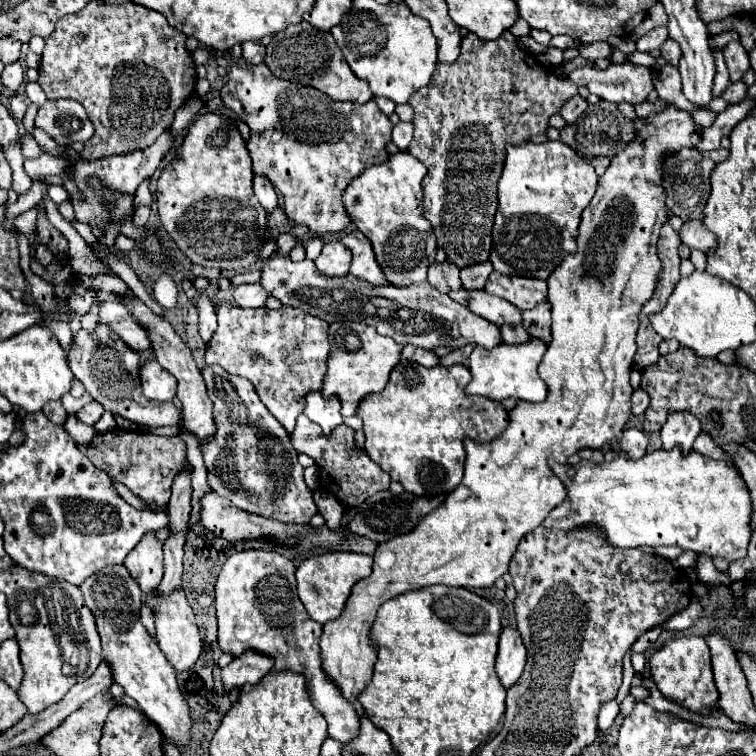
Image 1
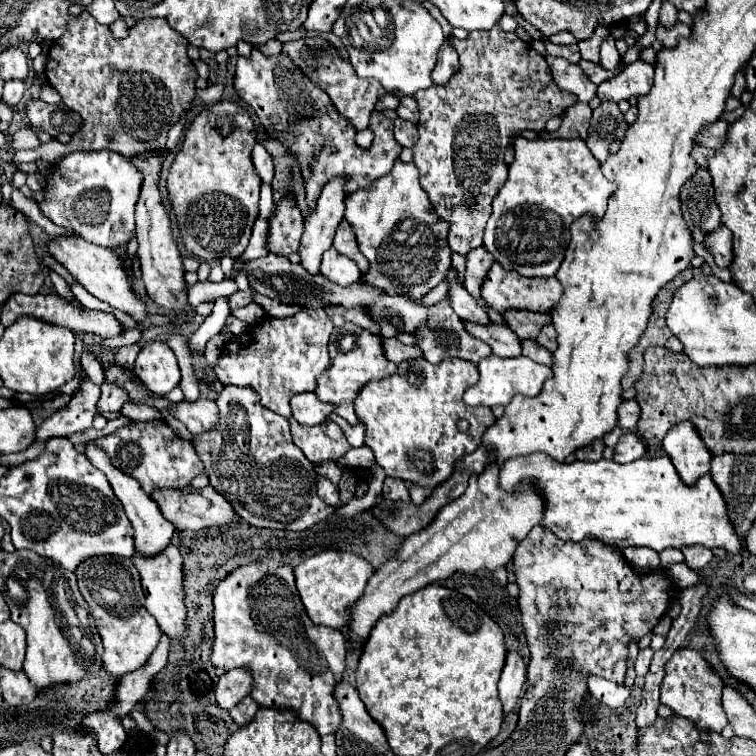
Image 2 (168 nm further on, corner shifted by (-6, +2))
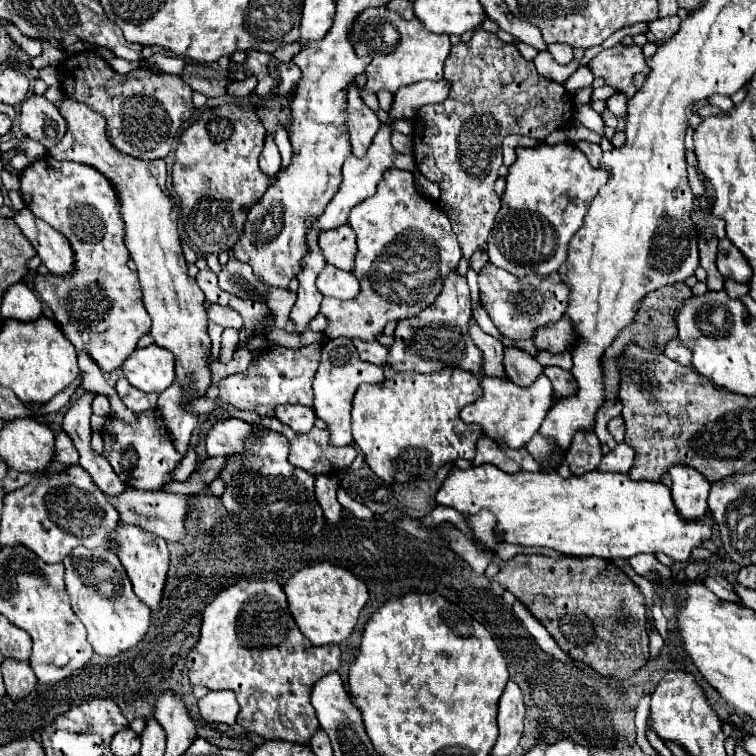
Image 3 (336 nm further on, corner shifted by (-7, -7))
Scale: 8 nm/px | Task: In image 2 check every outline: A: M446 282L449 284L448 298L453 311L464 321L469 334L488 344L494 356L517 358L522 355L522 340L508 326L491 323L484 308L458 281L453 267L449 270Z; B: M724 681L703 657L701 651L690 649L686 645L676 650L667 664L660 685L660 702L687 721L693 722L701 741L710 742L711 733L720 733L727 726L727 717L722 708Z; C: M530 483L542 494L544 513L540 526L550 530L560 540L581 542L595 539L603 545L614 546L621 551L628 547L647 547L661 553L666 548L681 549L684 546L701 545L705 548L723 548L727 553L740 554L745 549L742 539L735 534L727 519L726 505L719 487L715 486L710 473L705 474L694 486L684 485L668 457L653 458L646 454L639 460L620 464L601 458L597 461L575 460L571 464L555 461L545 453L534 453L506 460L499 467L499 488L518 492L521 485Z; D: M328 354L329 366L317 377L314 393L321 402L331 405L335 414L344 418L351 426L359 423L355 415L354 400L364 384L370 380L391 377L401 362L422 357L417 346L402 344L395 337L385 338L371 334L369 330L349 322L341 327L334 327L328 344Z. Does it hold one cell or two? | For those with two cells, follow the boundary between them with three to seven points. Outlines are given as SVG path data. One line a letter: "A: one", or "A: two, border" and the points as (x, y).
A: two, border (464, 322), (472, 321), (480, 325), (490, 324)
B: one
C: one
D: two, border (382, 337), (380, 341), (383, 355), (397, 364)

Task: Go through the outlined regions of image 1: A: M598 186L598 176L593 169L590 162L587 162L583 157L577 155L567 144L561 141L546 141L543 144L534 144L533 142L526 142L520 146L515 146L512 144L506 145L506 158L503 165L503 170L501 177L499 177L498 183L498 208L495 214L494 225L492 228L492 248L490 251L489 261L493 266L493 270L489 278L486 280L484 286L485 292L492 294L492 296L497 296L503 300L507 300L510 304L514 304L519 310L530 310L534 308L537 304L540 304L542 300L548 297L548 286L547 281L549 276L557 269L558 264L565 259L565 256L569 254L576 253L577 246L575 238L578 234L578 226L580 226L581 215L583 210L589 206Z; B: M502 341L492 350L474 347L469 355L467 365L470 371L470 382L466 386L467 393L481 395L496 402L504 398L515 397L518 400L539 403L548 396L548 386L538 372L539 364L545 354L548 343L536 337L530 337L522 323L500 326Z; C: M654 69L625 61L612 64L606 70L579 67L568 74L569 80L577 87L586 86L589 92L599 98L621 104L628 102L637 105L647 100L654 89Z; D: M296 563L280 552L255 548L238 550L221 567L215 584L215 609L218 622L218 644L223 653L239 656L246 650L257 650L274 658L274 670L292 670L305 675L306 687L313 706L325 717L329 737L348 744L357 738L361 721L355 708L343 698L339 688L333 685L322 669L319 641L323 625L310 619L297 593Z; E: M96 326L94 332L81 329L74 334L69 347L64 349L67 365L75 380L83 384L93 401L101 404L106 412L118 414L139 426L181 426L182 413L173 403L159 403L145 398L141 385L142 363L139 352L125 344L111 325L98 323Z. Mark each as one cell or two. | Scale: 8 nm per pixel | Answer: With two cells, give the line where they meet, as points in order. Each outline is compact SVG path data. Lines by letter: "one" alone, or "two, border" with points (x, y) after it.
A: two, border (493, 269), (506, 274), (537, 277), (545, 281)
B: two, border (530, 339), (520, 343), (501, 341)
C: one
D: one
E: one

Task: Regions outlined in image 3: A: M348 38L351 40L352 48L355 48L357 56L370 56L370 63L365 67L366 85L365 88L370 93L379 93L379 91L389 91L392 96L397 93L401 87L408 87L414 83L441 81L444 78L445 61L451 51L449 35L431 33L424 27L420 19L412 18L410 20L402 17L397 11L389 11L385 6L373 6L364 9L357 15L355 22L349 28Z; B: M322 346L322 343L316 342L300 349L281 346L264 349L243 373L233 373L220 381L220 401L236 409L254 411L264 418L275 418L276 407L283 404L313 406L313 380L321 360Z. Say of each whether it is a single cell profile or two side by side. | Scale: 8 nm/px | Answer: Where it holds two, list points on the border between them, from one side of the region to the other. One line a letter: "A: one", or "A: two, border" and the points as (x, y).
A: one
B: one

